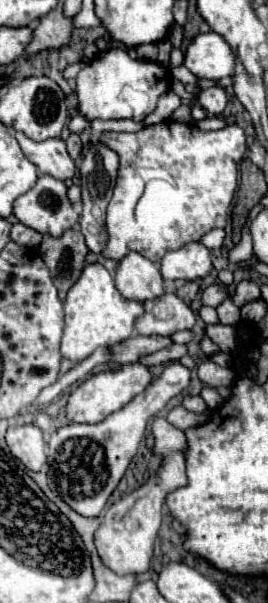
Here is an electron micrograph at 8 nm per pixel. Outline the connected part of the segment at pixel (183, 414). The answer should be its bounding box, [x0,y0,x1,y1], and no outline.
[165,406,210,428]

